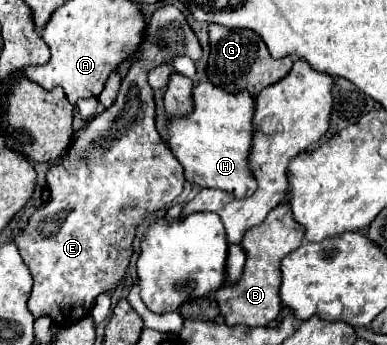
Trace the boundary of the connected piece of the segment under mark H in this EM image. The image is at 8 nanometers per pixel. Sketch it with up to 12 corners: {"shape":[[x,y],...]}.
{"shape":[[211,81],[169,119],[185,179],[251,197],[255,99]]}

